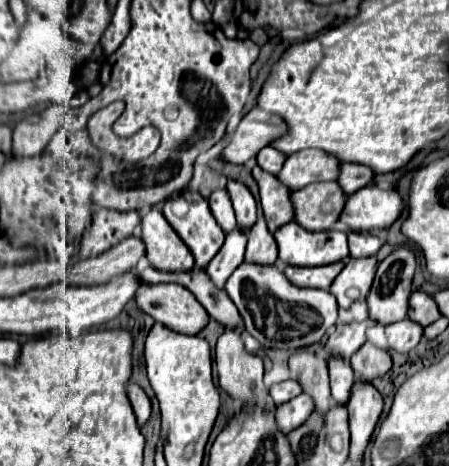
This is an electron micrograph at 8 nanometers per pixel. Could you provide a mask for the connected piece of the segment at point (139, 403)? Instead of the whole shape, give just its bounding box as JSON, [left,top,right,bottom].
[127,383,151,425]

